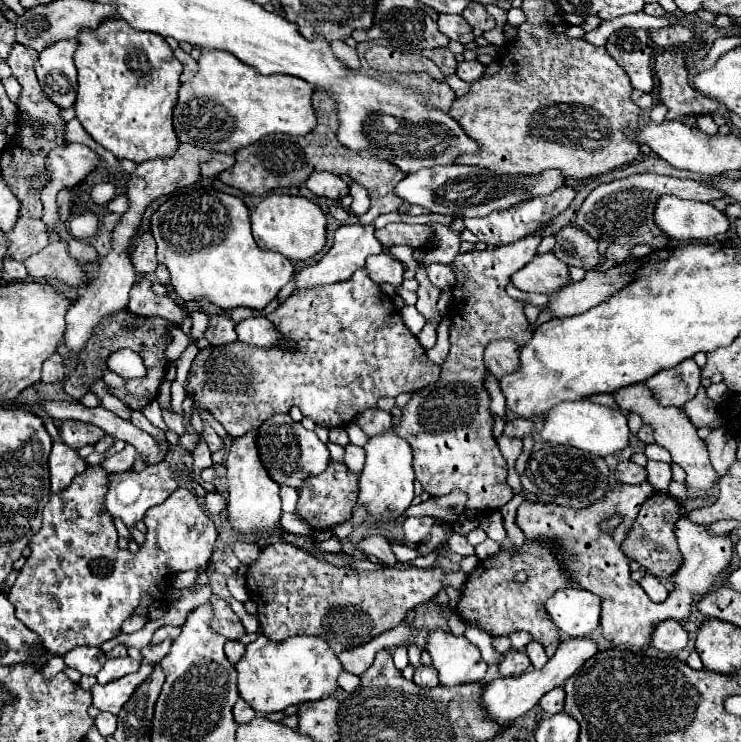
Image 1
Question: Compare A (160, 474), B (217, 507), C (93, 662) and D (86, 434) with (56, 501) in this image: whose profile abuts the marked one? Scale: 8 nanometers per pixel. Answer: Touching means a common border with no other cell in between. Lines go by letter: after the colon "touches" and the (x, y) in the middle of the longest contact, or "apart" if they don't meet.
A: touches (103, 499)
B: touches (205, 509)
C: touches (82, 645)
D: apart

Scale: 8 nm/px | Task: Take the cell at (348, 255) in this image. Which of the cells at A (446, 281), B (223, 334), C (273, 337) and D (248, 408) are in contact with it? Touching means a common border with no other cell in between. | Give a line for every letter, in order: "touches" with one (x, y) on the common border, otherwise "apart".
A: apart
B: apart
C: apart
D: touches (331, 283)

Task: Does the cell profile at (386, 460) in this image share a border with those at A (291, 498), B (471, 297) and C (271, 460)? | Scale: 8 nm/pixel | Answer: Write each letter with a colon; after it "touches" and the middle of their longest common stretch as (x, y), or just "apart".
A: apart
B: touches (411, 450)
C: apart

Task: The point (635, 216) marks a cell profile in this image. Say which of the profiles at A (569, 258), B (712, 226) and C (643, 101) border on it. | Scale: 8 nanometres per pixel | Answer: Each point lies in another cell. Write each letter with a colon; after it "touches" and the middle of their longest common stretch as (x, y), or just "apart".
A: touches (586, 232)
B: touches (678, 197)
C: apart

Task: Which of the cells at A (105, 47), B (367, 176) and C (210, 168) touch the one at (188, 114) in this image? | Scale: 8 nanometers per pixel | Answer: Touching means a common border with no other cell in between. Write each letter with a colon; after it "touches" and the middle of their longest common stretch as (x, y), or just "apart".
A: touches (172, 114)
B: touches (287, 134)
C: touches (224, 153)

